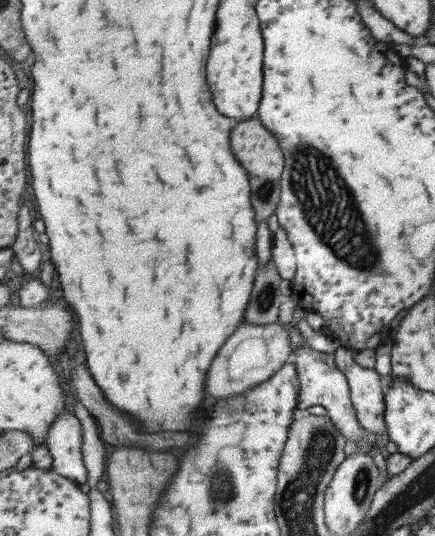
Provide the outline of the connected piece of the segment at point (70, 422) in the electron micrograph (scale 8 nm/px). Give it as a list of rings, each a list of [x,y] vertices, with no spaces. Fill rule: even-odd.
[[[65,411],[59,420],[50,426],[47,443],[53,458],[53,470],[80,486],[89,482],[90,473],[84,463],[83,454],[83,428],[75,414]]]

